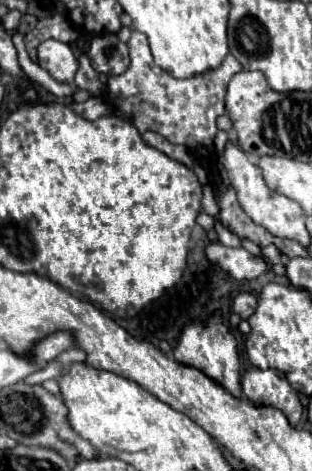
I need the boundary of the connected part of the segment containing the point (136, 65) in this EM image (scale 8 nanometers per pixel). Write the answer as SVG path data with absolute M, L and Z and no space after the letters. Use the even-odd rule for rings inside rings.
M133 31L127 45L131 67L125 73L109 79L109 103L121 115L129 117L133 125L139 129L139 133L155 131L169 139L171 143L185 145L205 169L211 169L211 163L217 163L215 161L217 151L213 145L217 133L215 119L227 111L225 109L227 85L231 77L243 69L241 63L229 53L217 69L209 69L189 79L175 79L173 75L155 65L147 37L143 33Z

